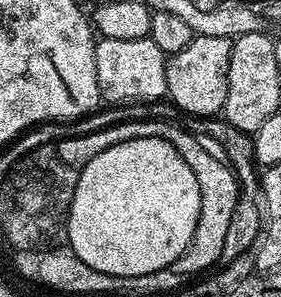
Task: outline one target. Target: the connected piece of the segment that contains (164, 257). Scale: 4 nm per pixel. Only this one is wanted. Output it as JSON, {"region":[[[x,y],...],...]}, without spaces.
{"region":[[[160,137],[138,139],[138,143],[122,143],[122,147],[114,147],[114,151],[106,151],[106,155],[98,155],[94,163],[88,163],[86,175],[82,175],[82,187],[78,187],[78,199],[74,199],[74,224],[70,231],[74,231],[74,247],[78,247],[78,255],[86,259],[86,263],[94,263],[94,269],[102,267],[102,271],[118,271],[118,275],[142,275],[155,273],[156,270],[173,268],[178,259],[188,249],[192,241],[192,233],[196,233],[196,225],[200,217],[200,185],[196,185],[196,173],[184,157],[177,152],[171,143]]]}

